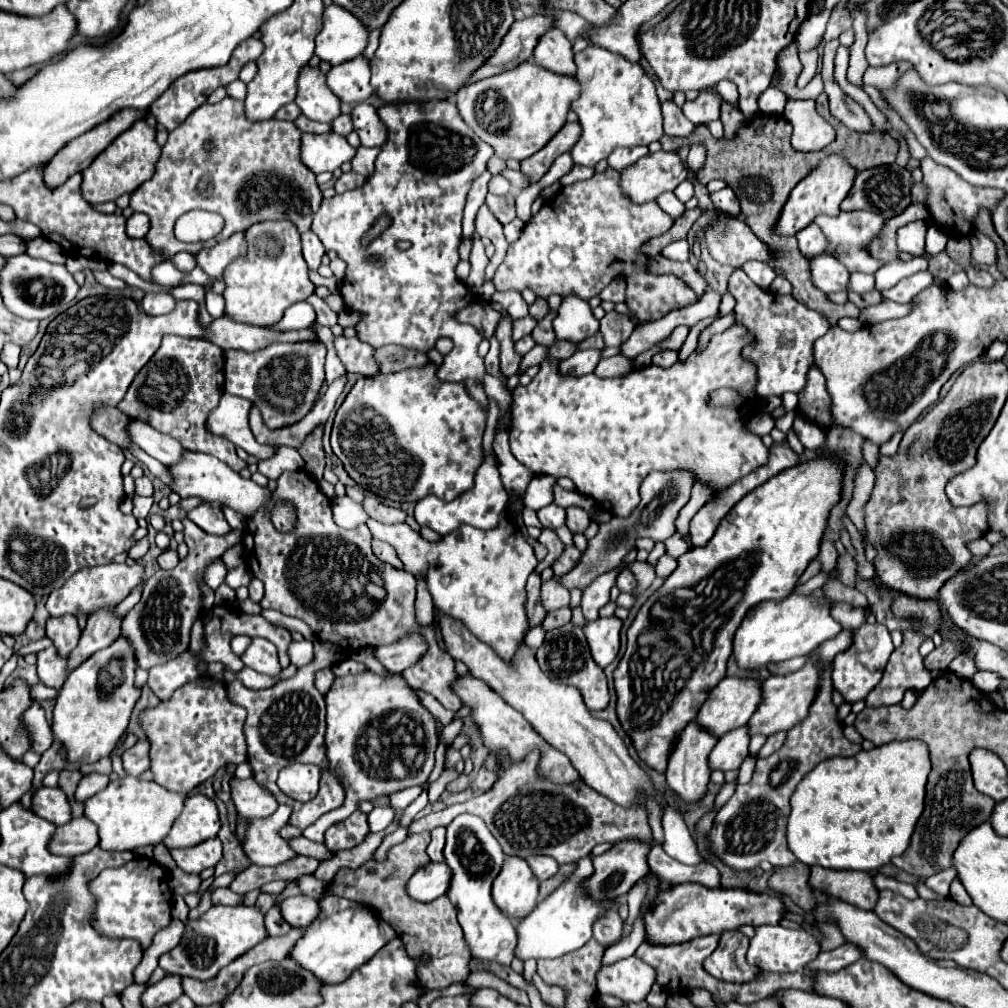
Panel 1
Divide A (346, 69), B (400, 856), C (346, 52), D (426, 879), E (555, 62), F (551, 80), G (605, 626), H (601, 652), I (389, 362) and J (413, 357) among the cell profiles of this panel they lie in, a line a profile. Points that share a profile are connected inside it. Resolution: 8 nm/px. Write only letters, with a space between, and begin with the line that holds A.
A
B
C
D
E
F
G H
I J

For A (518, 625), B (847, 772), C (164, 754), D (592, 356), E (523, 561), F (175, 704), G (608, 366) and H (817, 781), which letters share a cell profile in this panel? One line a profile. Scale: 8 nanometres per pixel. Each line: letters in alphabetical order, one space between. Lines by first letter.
A E
B H
C F
D
G

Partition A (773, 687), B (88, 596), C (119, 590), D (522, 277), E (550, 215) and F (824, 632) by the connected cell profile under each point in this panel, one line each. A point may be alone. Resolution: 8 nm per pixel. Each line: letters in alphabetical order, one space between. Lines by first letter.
A
B C
D E
F

